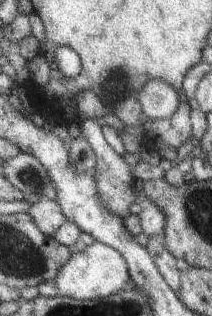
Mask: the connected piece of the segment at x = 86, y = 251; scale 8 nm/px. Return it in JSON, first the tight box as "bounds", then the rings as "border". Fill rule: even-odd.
{"bounds":[54,242,132,299],"border":[[[95,242],[90,246],[81,246],[73,255],[73,259],[61,269],[61,273],[54,279],[59,287],[60,295],[69,295],[77,299],[106,298],[125,291],[132,277],[132,269],[121,251],[103,242]]]}

